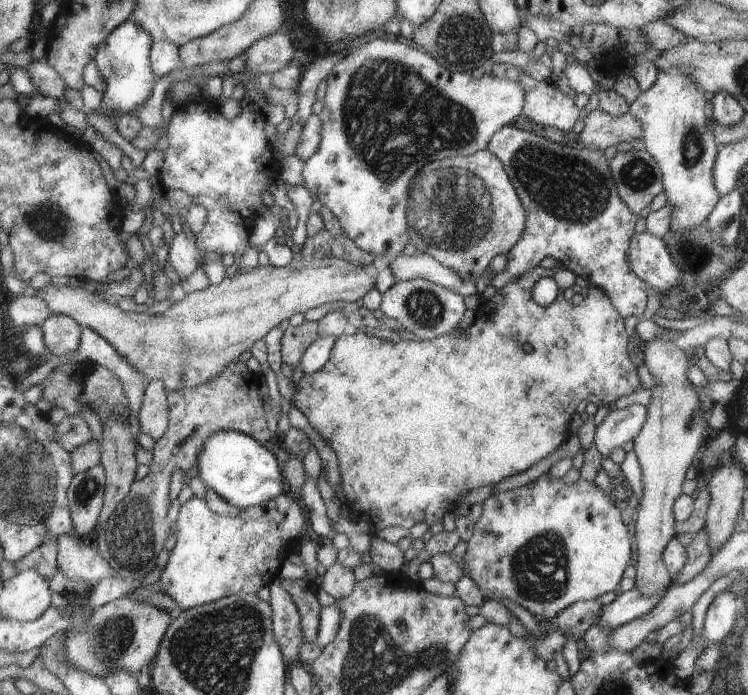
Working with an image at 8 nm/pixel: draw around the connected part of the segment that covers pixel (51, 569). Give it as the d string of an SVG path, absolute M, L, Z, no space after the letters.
M58 539L43 542L38 548L28 553L24 558L15 561L15 571L17 573L27 569L35 570L38 574L43 574L46 579L59 572L57 567Z

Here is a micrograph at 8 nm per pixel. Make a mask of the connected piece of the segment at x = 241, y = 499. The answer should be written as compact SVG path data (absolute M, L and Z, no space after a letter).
M223 430L212 433L200 446L195 467L203 484L212 488L233 507L245 509L264 504L283 492L283 469L274 453L258 444L257 439L240 431Z

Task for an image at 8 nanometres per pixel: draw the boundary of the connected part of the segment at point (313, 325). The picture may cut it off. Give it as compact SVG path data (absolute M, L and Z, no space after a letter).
M304 320L298 326L289 326L281 339L281 360L295 368L318 337L318 321Z

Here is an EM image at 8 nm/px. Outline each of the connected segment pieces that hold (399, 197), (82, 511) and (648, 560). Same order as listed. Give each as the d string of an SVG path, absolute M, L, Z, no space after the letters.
M396 37L387 40L372 40L356 42L350 48L351 53L344 57L335 66L334 72L328 76L326 82L326 95L323 99L324 106L319 114L322 121L321 141L317 151L305 160L303 166L303 186L308 188L313 200L318 200L322 206L329 208L342 227L344 236L352 239L356 246L373 254L375 257L384 256L391 262L403 254L404 248L411 241L409 237L410 223L407 210L410 209L411 184L416 173L428 163L447 159L448 157L467 157L487 148L490 140L495 136L494 132L502 126L502 112L506 110L508 116L520 116L523 114L526 104L527 92L516 81L503 79L492 74L485 74L482 78L471 76L471 73L456 73L441 66L440 62L427 51L414 44L403 44L396 41Z
M102 465L74 474L67 490L74 528L78 537L91 536L96 526L106 486L106 475Z
M662 340L642 343L640 360L649 368L657 382L656 386L650 389L653 397L646 402L645 425L633 440L633 449L641 466L645 486L634 520L636 576L633 588L647 597L662 595L672 584L672 574L663 561L663 550L674 538L674 502L682 494L686 470L690 465L694 465L694 458L708 428L704 420L704 408L686 378L686 370L678 376L678 368L690 366L682 349L680 346L674 348L670 342Z

